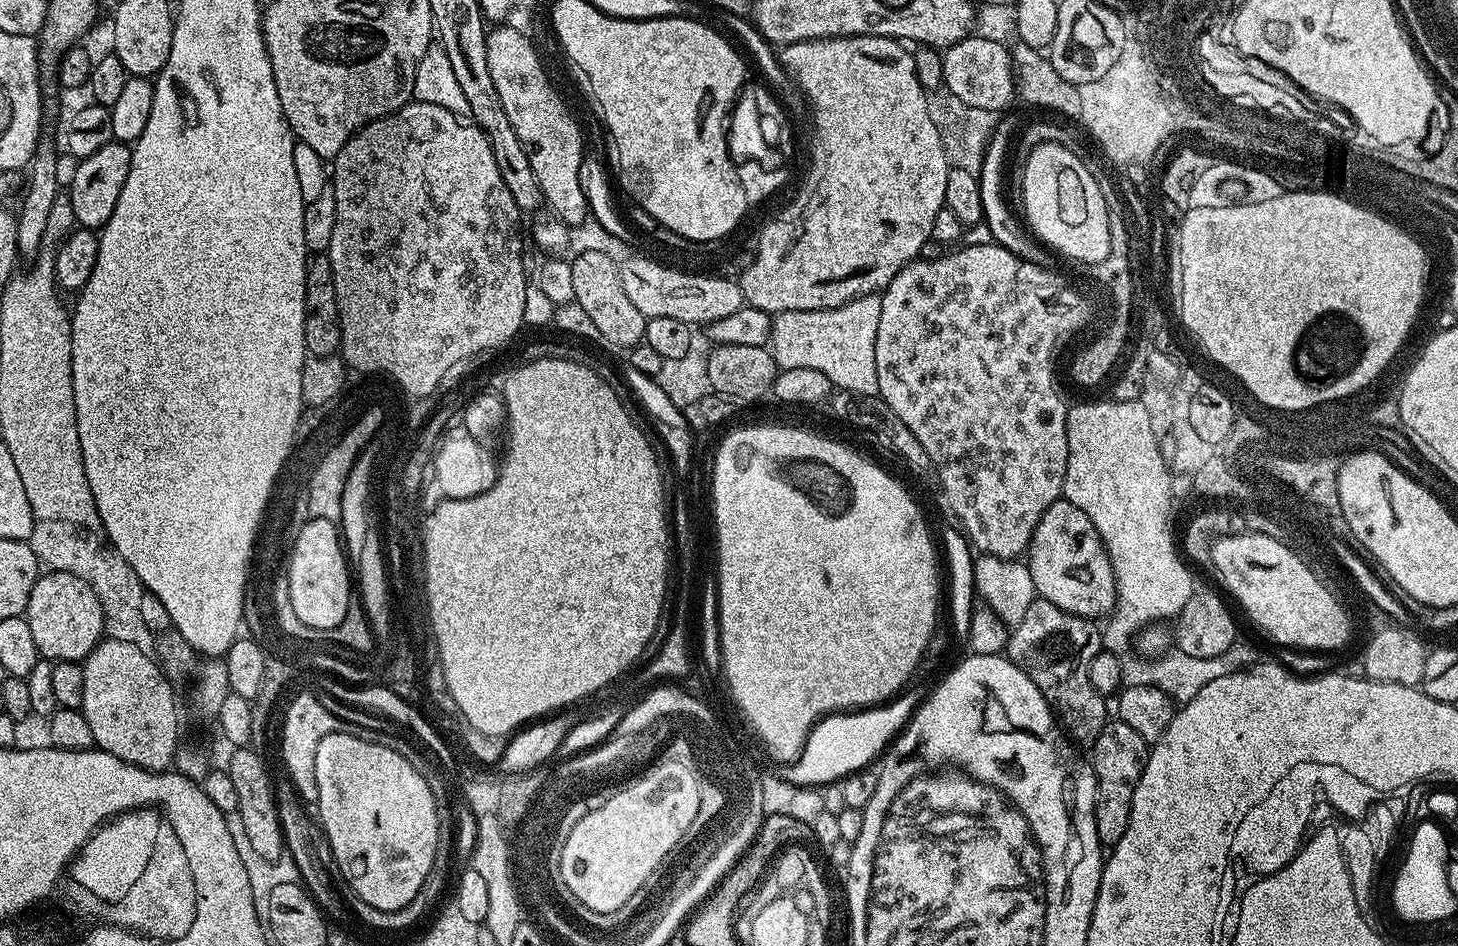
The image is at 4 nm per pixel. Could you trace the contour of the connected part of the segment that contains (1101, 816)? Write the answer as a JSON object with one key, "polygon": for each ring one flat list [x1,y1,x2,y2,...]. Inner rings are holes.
{"polygon":[[1119,722,1105,724,1102,734,1098,734,1091,744,1090,763,1096,775,1096,829,1101,845,1115,846,1122,834,1126,834,1134,790,1138,786,1138,778,1142,778,1149,751,1149,741,1144,740,1138,730,1130,730,1130,726]]}

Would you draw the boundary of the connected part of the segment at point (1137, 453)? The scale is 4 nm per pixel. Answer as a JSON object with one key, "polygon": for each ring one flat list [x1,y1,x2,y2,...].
{"polygon":[[1097,399,1088,404,1073,403,1068,409,1066,438,1068,461,1062,496,1063,499,1074,502,1074,506,1078,506,1078,510,1082,510,1082,514,1086,514,1090,522,1094,522,1104,548,1108,551,1116,579,1116,609,1105,623,1109,624,1103,625,1102,644,1109,652,1124,654,1128,647,1133,647,1134,637,1149,625,1159,625,1166,622,1164,620,1171,621,1179,616,1186,602,1190,602,1194,591,1193,569,1177,549,1176,553,1172,548,1160,548,1162,520,1158,513,1167,513,1171,508,1166,506,1166,502,1156,502,1162,498,1156,496,1154,486,1140,486,1142,478,1152,478,1156,470,1156,450,1142,450,1142,442,1148,442,1148,446,1152,442,1152,432,1148,432,1148,416,1144,416,1144,408,1136,408,1136,404,1099,404]]}

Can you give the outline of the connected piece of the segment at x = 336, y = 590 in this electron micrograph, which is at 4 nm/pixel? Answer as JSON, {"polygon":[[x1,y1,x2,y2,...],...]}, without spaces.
{"polygon":[[326,518,306,522,292,543,287,566,290,603,305,626,330,631,346,619,348,600,354,592,348,589,350,564,337,525,326,522]]}

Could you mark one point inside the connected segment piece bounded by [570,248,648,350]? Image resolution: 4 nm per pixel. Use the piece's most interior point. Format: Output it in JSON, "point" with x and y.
{"point":[598,289]}

